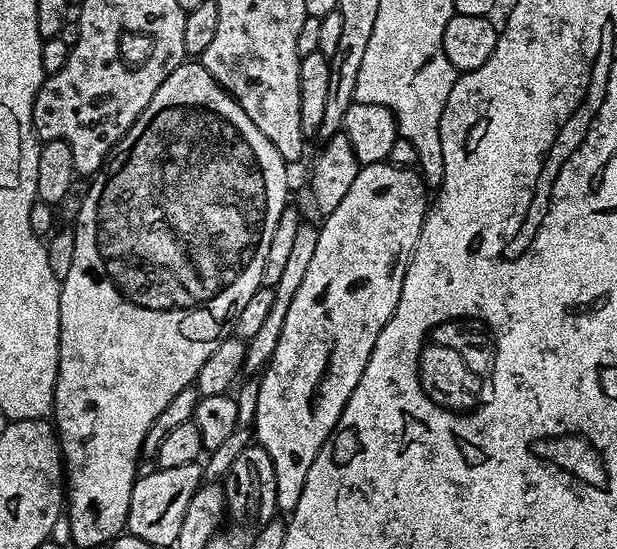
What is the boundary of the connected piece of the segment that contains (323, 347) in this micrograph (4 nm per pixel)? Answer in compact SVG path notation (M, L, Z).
M389 160L377 161L371 165L363 165L358 170L356 179L352 179L352 187L348 187L348 192L344 194L344 199L340 199L340 204L336 211L325 214L321 222L318 238L316 239L316 255L312 255L312 263L308 263L308 271L304 275L304 283L296 287L296 295L288 307L288 315L284 315L284 327L280 331L280 339L276 343L274 357L267 362L264 372L261 374L259 385L259 398L257 400L255 419L252 426L253 436L257 444L262 445L264 451L271 456L272 463L275 464L276 471L276 495L278 496L277 508L284 511L293 511L296 503L300 503L300 495L304 491L304 483L308 479L308 471L312 471L312 463L320 451L320 447L333 434L336 423L356 387L360 383L360 375L366 366L366 360L372 355L372 347L380 335L380 331L388 323L388 319L396 311L396 303L400 299L400 291L404 283L406 268L410 262L410 257L414 253L414 248L418 242L418 236L422 230L422 224L426 222L426 211L428 208L428 197L426 192L428 186L422 180L421 172L416 168L405 169L402 165L390 165Z

